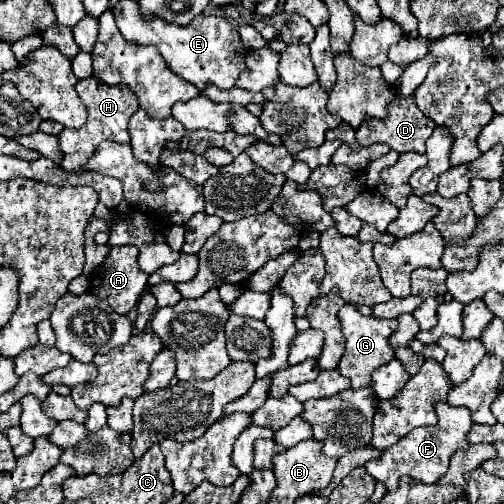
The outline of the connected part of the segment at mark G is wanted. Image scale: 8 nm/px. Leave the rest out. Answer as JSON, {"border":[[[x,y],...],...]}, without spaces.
{"border":[[[345,304],[339,310],[339,322],[345,336],[345,352],[341,356],[341,362],[337,370],[351,380],[351,388],[363,388],[371,382],[371,372],[383,364],[387,364],[393,358],[393,350],[387,344],[389,334],[397,328],[397,320],[379,320],[373,316],[363,316],[357,312],[355,306]]]}

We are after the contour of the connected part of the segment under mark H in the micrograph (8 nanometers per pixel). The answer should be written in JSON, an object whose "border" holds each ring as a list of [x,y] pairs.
{"border":[[[95,76],[79,80],[75,88],[77,88],[77,94],[79,94],[81,102],[87,106],[87,122],[79,130],[65,128],[59,134],[59,144],[61,144],[61,150],[63,150],[61,168],[71,170],[71,172],[85,172],[85,164],[89,162],[95,148],[103,140],[129,142],[127,124],[129,124],[129,118],[133,116],[133,112],[139,108],[139,104],[137,104],[137,96],[131,92],[131,88],[125,88],[125,84],[107,86],[101,80],[97,80]]]}

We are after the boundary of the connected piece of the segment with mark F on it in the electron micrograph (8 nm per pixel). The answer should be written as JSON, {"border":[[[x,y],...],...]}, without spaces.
{"border":[[[437,402],[435,412],[439,422],[435,426],[423,426],[415,428],[407,436],[403,436],[397,444],[383,450],[383,454],[377,460],[369,460],[365,464],[367,474],[371,474],[375,480],[383,482],[387,490],[395,490],[401,476],[411,476],[423,484],[435,484],[449,468],[449,460],[457,450],[467,450],[467,432],[473,426],[471,414],[467,408],[453,408],[447,402]]]}

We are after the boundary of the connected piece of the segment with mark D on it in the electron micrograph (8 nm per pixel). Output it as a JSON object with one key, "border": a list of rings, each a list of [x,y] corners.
{"border":[[[395,96],[393,102],[389,104],[389,114],[383,120],[367,120],[359,130],[357,130],[357,142],[361,146],[371,146],[371,144],[387,144],[391,146],[391,150],[403,154],[403,152],[419,152],[425,154],[425,142],[431,136],[431,132],[435,130],[433,120],[427,120],[427,116],[423,116],[423,112],[415,106],[413,98],[403,98],[403,96]]]}

